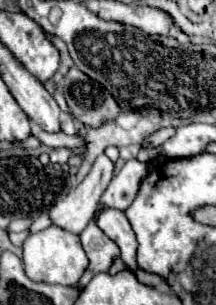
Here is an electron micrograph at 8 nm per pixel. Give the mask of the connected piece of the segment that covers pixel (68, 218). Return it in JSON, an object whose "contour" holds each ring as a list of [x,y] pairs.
{"contour":[[[100,155],[92,171],[84,177],[84,181],[50,209],[52,225],[80,235],[94,217],[96,205],[112,177],[114,177],[112,161],[106,155]]]}

